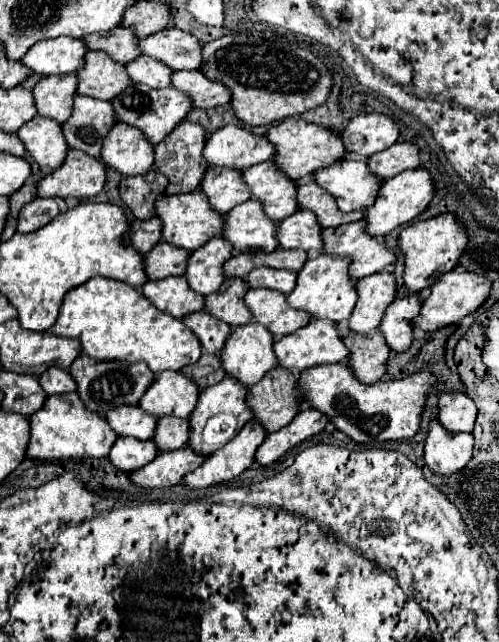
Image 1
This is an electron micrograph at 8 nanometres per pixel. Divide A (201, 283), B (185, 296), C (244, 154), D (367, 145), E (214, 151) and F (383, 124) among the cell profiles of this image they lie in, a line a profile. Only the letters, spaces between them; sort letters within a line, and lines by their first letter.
A
B
C E
D F

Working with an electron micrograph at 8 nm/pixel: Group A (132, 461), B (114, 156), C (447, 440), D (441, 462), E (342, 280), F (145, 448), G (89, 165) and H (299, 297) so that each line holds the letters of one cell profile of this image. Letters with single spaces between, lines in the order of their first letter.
A F
B
C D
E H
G

